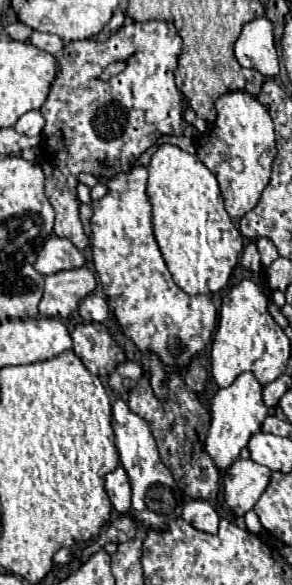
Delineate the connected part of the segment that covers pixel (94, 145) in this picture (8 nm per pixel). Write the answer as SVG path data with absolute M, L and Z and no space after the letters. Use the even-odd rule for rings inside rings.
M131 18L125 20L125 24L111 32L107 40L81 40L81 42L69 42L63 48L63 56L59 58L59 72L51 86L51 92L47 96L47 102L41 108L41 114L45 118L45 148L39 158L39 164L45 172L45 196L49 204L55 210L55 228L53 232L59 238L71 240L79 250L83 250L89 244L89 238L83 232L81 220L79 220L79 198L77 198L77 176L81 172L99 176L99 178L113 178L123 172L131 172L137 164L137 158L151 148L159 136L181 136L183 128L183 106L181 106L181 92L177 90L173 82L173 72L177 68L177 58L181 54L181 36L177 34L175 26L171 22L163 20L149 20L145 24L133 22ZM115 60L127 60L127 68L103 82L99 80L101 72L107 64Z

